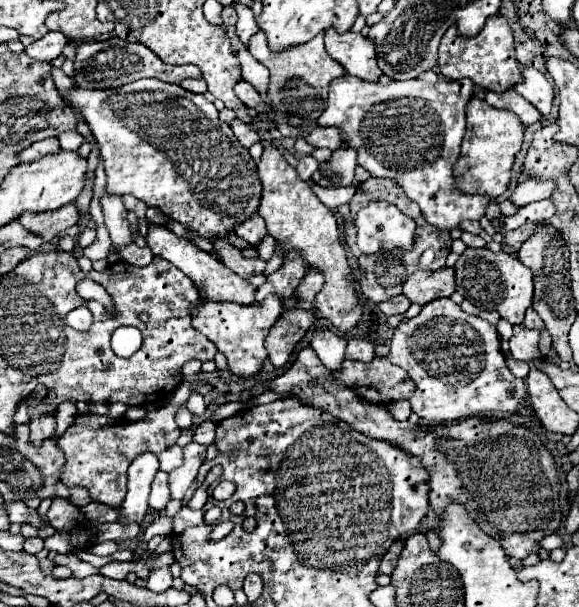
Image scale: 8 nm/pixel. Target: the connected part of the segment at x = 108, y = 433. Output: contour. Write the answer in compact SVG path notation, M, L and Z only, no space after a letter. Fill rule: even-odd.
M183 381L170 396L168 406L149 410L143 420L127 422L109 415L79 414L75 422L57 438L61 450L65 450L65 474L61 482L65 486L81 486L89 492L93 502L119 508L127 494L127 468L143 452L161 454L165 448L173 446L181 434L181 428L175 424L175 412L191 395L190 383Z

